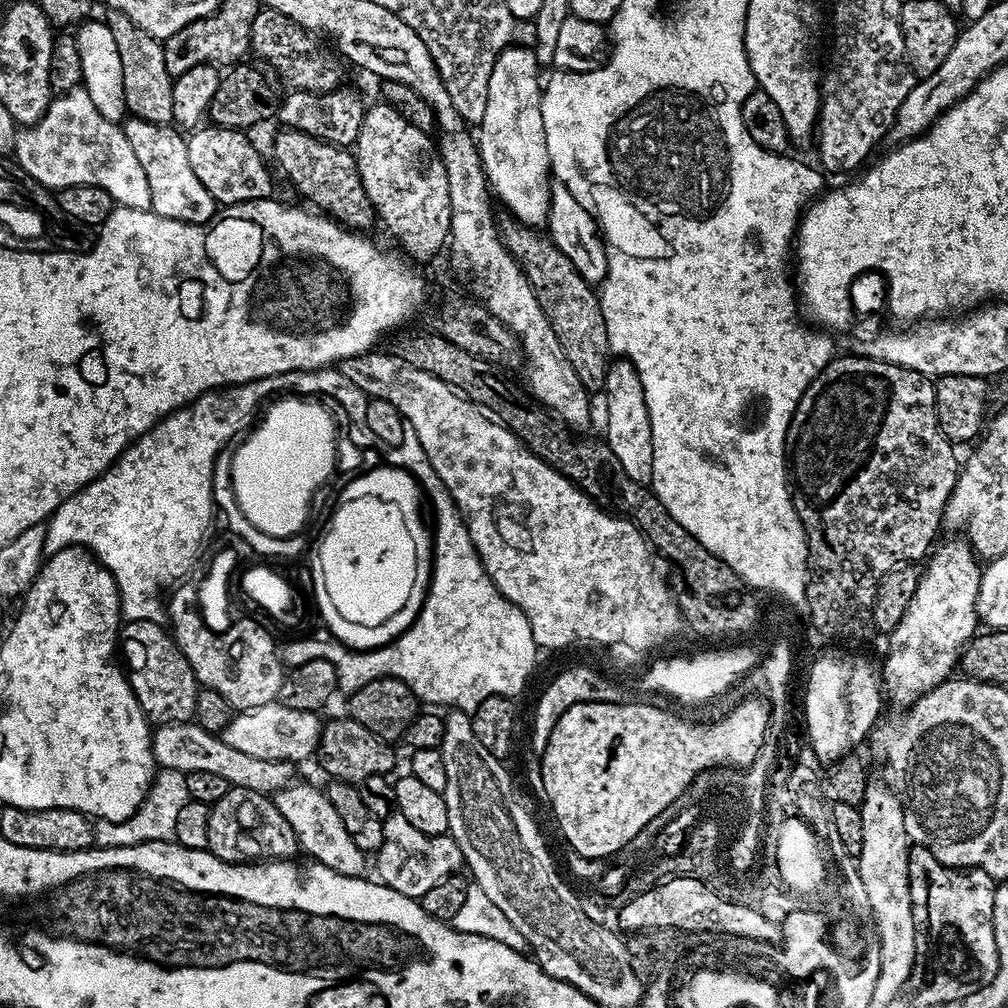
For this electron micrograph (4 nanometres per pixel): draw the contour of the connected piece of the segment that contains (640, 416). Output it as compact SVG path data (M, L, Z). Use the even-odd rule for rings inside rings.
M623 358L611 361L603 387L606 396L606 436L604 442L617 455L622 470L634 482L651 485L653 478L653 431L650 430L649 412L646 410L645 391L636 367Z

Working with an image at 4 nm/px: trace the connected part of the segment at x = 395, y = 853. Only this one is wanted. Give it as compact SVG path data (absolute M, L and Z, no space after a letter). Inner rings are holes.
M393 814L384 821L384 841L374 860L379 883L398 890L398 894L419 898L426 894L426 890L438 886L438 882L459 873L464 864L464 855L451 835L427 836L422 834L422 830L414 830L404 816Z

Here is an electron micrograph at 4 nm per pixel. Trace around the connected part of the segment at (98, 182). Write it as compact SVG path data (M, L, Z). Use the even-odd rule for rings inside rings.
M81 86L71 88L69 92L57 95L49 104L46 114L35 126L24 126L14 136L15 163L20 165L30 178L38 181L43 188L59 190L73 188L79 184L89 184L92 188L101 188L110 194L119 207L149 211L150 182L146 182L146 170L138 163L138 157L130 147L123 127L114 121L107 121L99 114L96 106L90 102L90 95Z

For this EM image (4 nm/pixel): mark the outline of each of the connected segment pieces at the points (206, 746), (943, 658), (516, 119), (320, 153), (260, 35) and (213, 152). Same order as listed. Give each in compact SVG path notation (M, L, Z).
M195 722L186 724L161 724L152 733L152 753L160 768L169 768L179 772L206 770L226 778L233 788L245 788L261 792L271 797L293 783L294 766L288 760L267 760L266 758L250 758L250 754L242 754L242 750L234 750L234 746L226 746L226 742L217 733L207 732Z
M960 538L952 539L956 540L941 543L931 553L928 569L923 569L914 598L906 614L902 614L902 622L887 637L888 657L882 662L882 688L887 703L897 704L900 710L911 708L918 697L949 679L957 671L964 648L978 632L976 599L982 564L971 544Z
M509 46L498 54L494 62L494 70L490 70L490 86L486 90L486 114L482 114L482 122L478 125L478 147L480 164L484 168L484 177L493 197L496 196L505 204L507 215L520 224L533 230L540 230L548 222L548 206L551 202L550 165L546 150L546 130L542 126L542 95L541 65L536 63L536 53L531 47L516 48Z
M284 128L280 130L272 144L272 156L276 159L277 166L284 171L285 178L309 200L307 201L309 205L315 206L321 213L331 216L333 220L353 230L368 230L364 228L377 223L376 212L372 209L370 198L366 198L366 186L362 186L362 178L358 174L355 155L349 149L340 148L336 144L319 140L293 128Z
M261 7L254 18L251 51L257 52L280 75L279 83L284 83L285 89L335 92L341 87L340 68L326 53L320 52L319 46L312 40L315 40L313 33L286 18L286 14L278 14L278 10L273 8Z
M201 126L187 137L190 170L198 174L198 182L215 198L217 205L241 204L251 200L267 200L273 195L272 176L260 152L235 128Z

